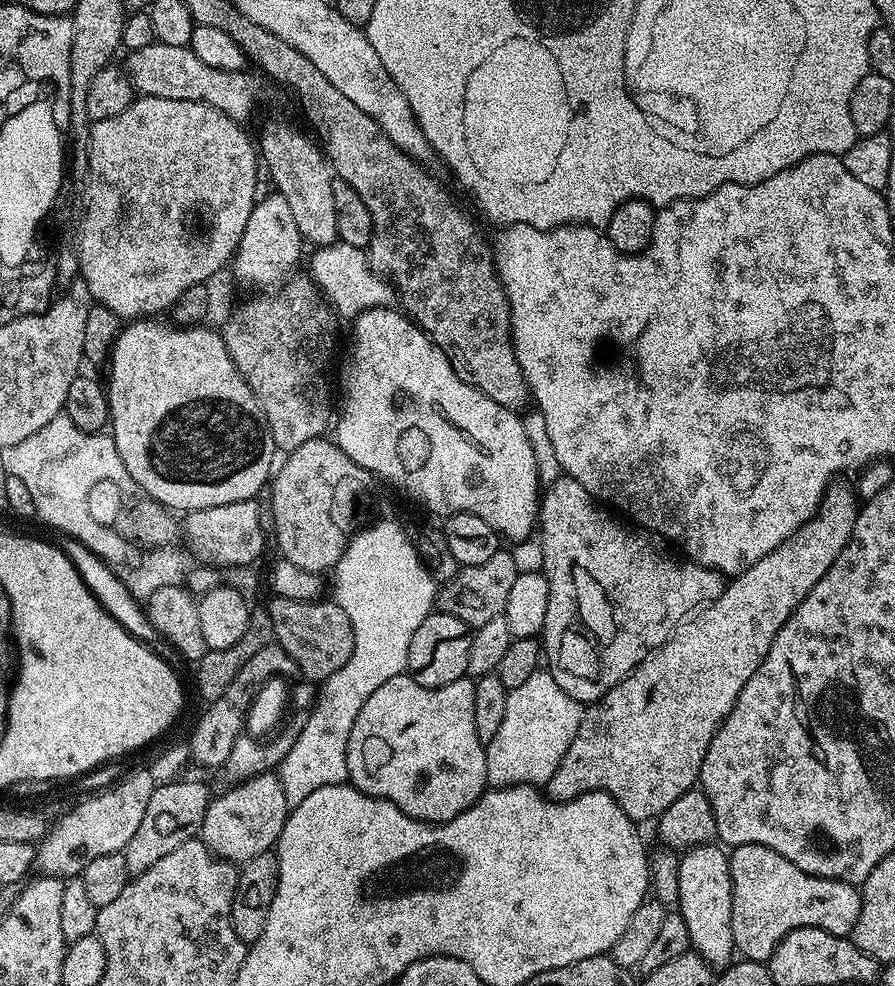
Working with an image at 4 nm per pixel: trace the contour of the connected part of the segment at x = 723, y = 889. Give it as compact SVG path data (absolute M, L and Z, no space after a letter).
M715 843L699 844L680 856L678 866L678 911L690 930L691 951L696 952L713 970L733 963L736 947L732 933L732 879L729 853Z

